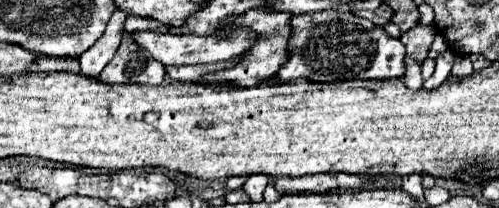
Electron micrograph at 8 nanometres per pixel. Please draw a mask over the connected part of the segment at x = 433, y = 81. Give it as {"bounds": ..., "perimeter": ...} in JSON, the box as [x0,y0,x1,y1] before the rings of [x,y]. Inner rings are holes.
{"bounds":[424,51,454,89],"perimeter":[[[444,51],[444,53],[436,59],[436,71],[434,71],[434,75],[432,75],[430,79],[424,81],[424,87],[426,87],[426,89],[436,89],[436,87],[440,87],[440,85],[448,79],[448,75],[450,75],[450,71],[452,71],[452,65],[454,65],[454,53],[452,53],[452,51]]]}

